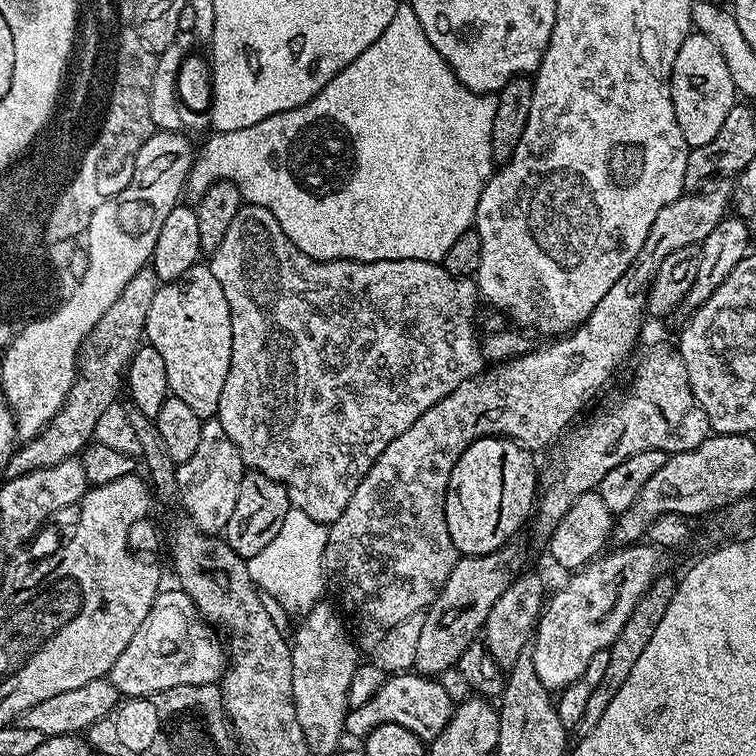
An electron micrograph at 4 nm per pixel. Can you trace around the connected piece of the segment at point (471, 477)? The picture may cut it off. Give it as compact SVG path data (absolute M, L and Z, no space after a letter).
M483 436L475 440L458 458L458 466L452 468L450 482L444 499L446 510L446 530L450 530L450 538L454 542L460 556L481 556L498 550L509 543L512 536L524 523L529 523L538 500L538 472L532 461L533 453L515 440L502 436Z

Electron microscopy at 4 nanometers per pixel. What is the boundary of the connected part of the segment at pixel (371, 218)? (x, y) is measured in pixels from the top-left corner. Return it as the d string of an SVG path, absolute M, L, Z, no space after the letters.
M401 2L396 7L396 13L394 19L390 22L390 26L386 26L386 30L382 30L382 38L378 38L378 42L374 42L366 50L362 50L362 54L358 54L358 58L354 58L354 62L350 62L350 66L346 66L346 70L334 74L334 78L330 78L330 82L326 82L326 86L322 90L318 90L318 94L314 98L310 98L310 102L306 102L294 110L286 110L282 114L270 114L270 118L262 118L262 122L254 122L254 126L246 126L246 130L213 131L211 133L212 137L205 142L200 157L191 161L186 188L189 193L193 192L193 197L199 198L207 188L214 186L214 182L219 180L234 182L234 186L240 188L241 197L247 203L257 204L266 210L270 210L270 214L274 214L274 218L278 218L278 226L282 226L286 238L290 238L290 242L294 242L294 246L298 246L298 250L302 250L302 254L306 254L315 260L361 260L362 262L374 262L375 260L434 260L440 262L443 261L446 250L450 250L450 246L454 246L454 241L462 238L462 234L473 227L476 211L478 210L478 198L482 194L484 184L492 177L494 161L490 138L494 130L495 109L495 95L472 92L466 86L462 86L462 82L458 82L458 78L452 73L450 66L442 58L442 54L438 54L438 50L434 50L434 46L430 46L430 38L426 38L426 30L422 30L422 22L418 22L418 14L414 14L411 3Z

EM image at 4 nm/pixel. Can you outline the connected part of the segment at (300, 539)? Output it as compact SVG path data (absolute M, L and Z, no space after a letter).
M291 508L278 534L262 549L262 554L247 560L250 578L261 593L272 595L286 611L298 614L308 613L315 604L323 601L326 596L324 551L328 529L329 525L310 518L310 514L300 508Z

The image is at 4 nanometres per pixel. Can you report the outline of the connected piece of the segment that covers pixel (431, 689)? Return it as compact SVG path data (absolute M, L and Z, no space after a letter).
M409 670L399 674L392 674L384 681L384 685L370 698L370 702L362 702L362 706L351 709L345 718L344 730L350 737L363 738L369 736L378 726L397 724L406 726L422 741L430 742L446 730L446 722L450 722L454 699L446 689L440 685L439 679L431 676L421 676Z

